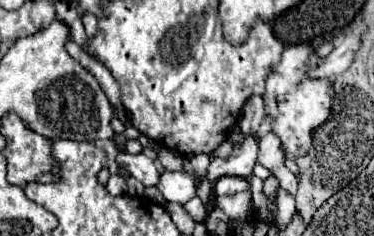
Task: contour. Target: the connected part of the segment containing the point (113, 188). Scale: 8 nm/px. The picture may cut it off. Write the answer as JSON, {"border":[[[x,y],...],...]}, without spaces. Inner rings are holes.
{"border":[[[111,175],[109,183],[107,183],[107,191],[109,191],[111,195],[123,195],[123,193],[127,193],[127,183],[125,183],[125,179],[123,179],[121,175]]]}

